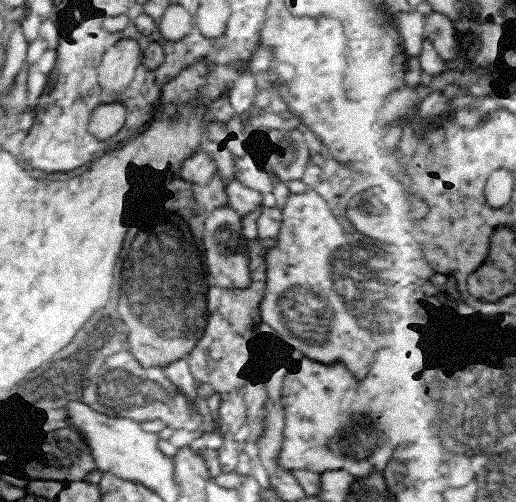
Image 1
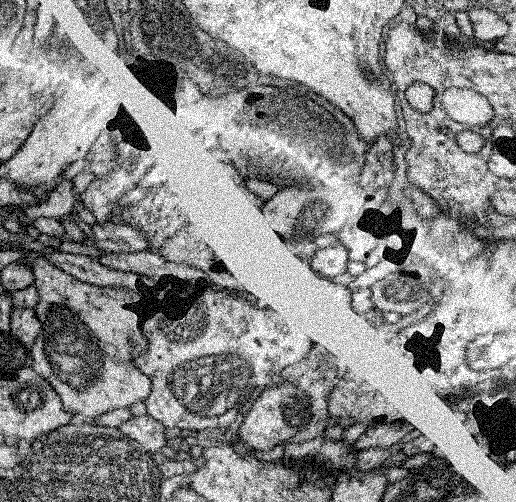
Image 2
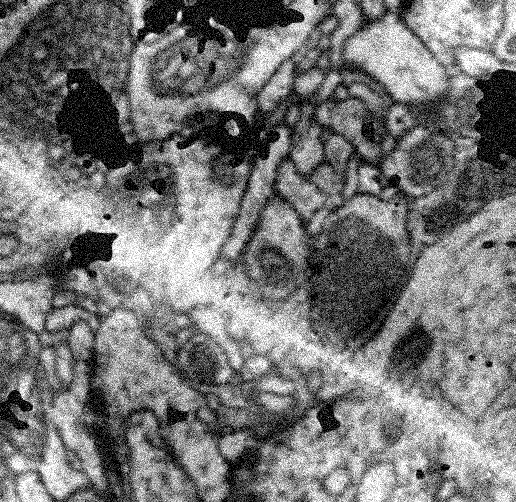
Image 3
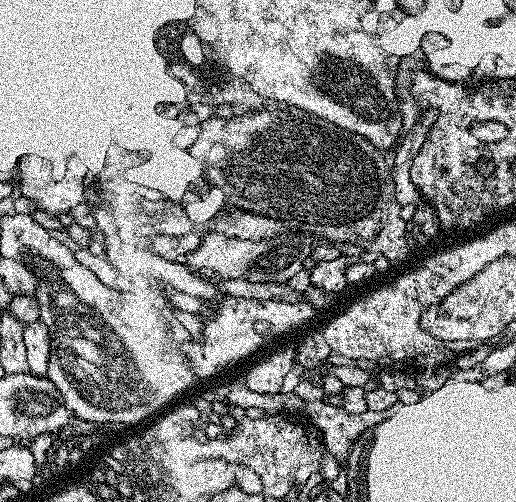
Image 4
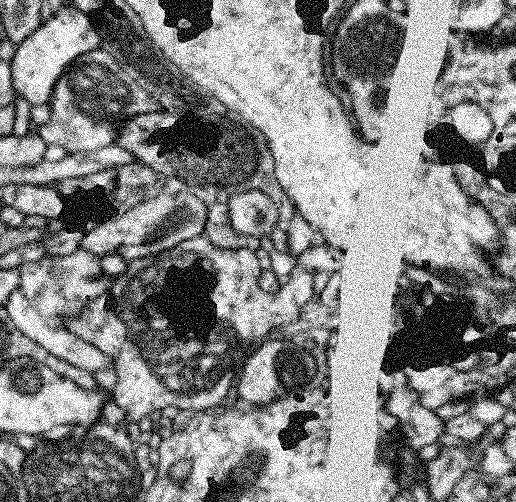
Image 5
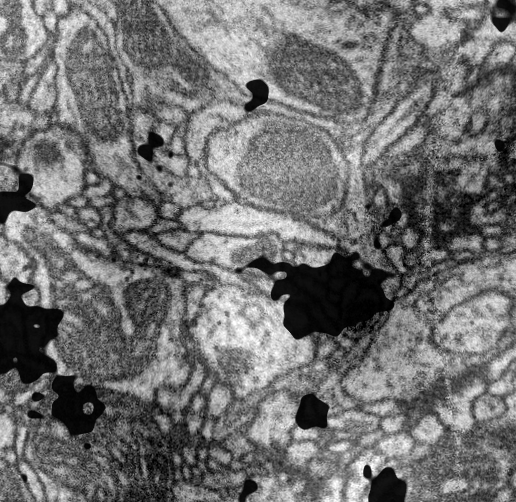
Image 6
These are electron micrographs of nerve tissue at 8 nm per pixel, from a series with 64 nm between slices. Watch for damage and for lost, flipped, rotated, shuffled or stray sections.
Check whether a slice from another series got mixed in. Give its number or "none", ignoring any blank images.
none

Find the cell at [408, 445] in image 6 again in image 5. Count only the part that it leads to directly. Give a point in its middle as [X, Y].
[464, 426]

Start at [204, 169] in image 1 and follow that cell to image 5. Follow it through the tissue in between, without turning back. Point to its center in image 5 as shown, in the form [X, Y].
[301, 235]

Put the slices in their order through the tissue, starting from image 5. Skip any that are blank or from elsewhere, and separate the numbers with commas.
5, 1, 2, 3, 4, 6

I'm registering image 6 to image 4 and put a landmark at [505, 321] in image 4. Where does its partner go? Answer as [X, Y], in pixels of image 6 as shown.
[506, 333]

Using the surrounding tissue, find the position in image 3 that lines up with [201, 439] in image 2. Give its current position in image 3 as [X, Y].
[85, 188]

